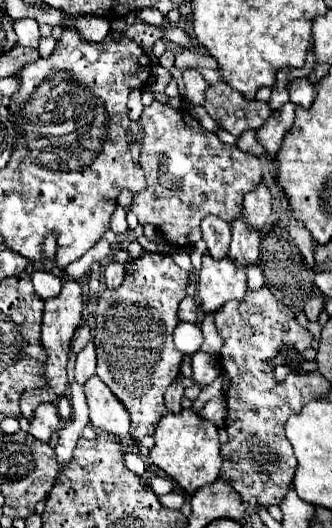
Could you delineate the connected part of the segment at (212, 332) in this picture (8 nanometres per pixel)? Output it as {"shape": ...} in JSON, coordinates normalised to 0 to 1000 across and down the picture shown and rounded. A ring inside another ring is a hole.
{"shape":[[[642,597],[636,600],[611,600],[605,604],[605,627],[611,627],[611,653],[605,653],[605,665],[617,669],[636,669],[642,676],[660,676],[660,665],[666,665],[666,653],[672,653],[672,642],[660,638],[654,623],[648,623],[648,612],[642,612]]]}

